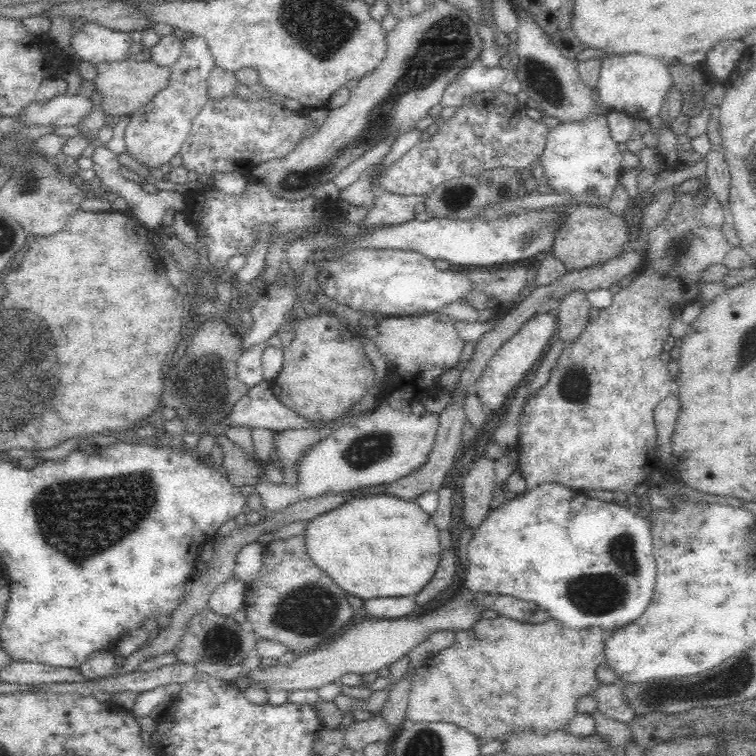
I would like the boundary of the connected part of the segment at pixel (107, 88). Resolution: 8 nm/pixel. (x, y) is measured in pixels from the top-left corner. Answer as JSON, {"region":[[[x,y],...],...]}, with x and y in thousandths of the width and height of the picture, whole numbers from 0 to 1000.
{"region":[[[173,74],[160,81],[135,82],[124,89],[128,94],[124,112],[138,128],[132,143],[153,157],[173,152],[181,143],[201,132],[212,119],[217,119],[225,108],[225,89],[212,87],[198,77],[181,82],[180,77]]]}

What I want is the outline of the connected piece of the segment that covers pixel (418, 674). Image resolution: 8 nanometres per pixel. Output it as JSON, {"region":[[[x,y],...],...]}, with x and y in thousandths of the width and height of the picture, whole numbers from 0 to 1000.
{"region":[[[664,813],[638,817],[624,831],[602,835],[598,853],[569,868],[546,892],[540,956],[594,955],[646,979],[664,979],[693,966],[722,971],[747,963],[762,947],[765,923],[783,919],[794,907],[787,886],[799,877],[800,839],[794,829],[758,832],[734,817],[709,825]]]}

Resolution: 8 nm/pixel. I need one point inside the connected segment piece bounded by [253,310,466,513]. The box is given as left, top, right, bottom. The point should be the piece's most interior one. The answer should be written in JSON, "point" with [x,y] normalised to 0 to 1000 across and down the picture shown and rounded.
{"point":[507,587]}

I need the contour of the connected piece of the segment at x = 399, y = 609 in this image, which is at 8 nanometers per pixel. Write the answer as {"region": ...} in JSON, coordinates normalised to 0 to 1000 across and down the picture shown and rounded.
{"region":[[[548,787],[545,788],[515,788],[508,791],[481,792],[480,804],[492,812],[495,819],[528,819],[537,816],[537,812],[548,810],[553,802]]]}

